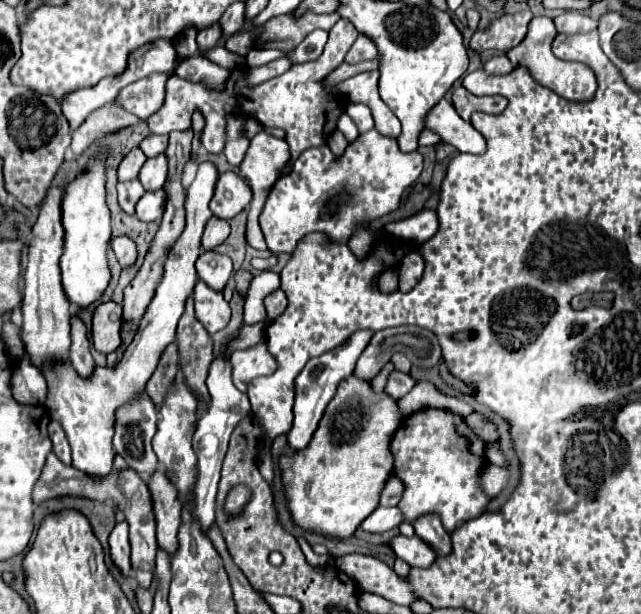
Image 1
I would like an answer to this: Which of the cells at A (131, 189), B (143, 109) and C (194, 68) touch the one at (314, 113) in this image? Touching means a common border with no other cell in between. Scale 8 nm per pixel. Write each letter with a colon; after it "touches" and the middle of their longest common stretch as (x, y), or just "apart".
A: apart
B: touches (164, 98)
C: touches (204, 85)

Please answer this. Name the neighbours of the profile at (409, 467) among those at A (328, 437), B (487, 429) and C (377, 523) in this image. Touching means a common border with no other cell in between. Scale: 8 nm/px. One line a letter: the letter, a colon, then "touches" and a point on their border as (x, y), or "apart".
A: touches (389, 447)
B: touches (472, 432)
C: touches (400, 512)

